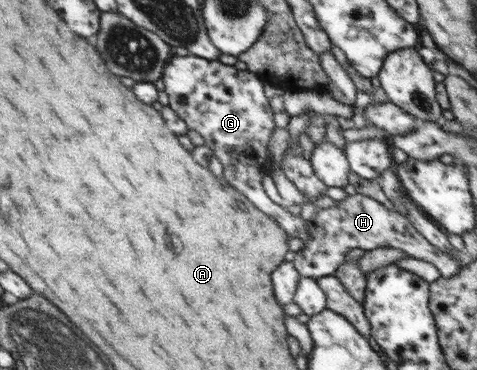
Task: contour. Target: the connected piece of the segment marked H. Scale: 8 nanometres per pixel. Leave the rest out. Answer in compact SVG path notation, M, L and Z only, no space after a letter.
M356 193L349 195L344 200L339 201L335 206L319 209L314 213L311 220L307 220L307 231L309 238L304 241L304 246L297 251L292 263L297 269L301 277L307 278L323 278L331 276L344 263L345 254L353 248L361 248L361 250L370 251L379 247L391 247L405 252L407 255L419 260L430 262L437 268L443 278L451 278L460 272L460 262L451 256L448 252L439 250L433 246L421 233L419 233L409 222L406 216L401 215L394 209L387 208L383 203L377 202L370 196Z

